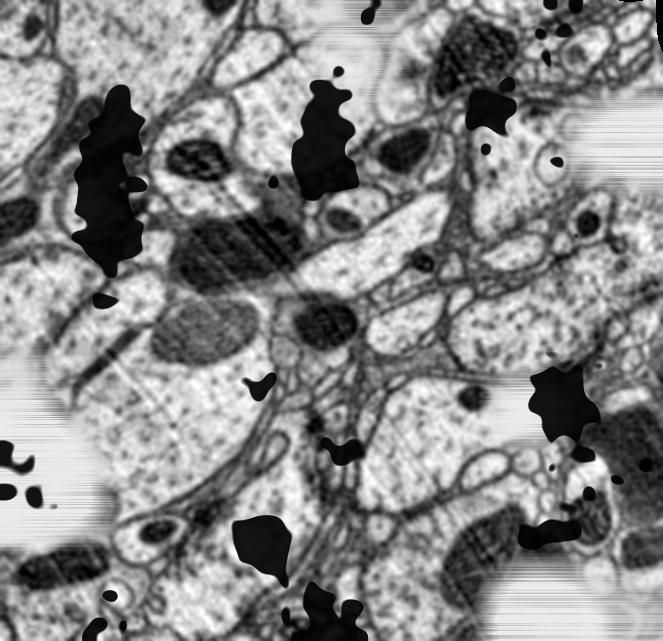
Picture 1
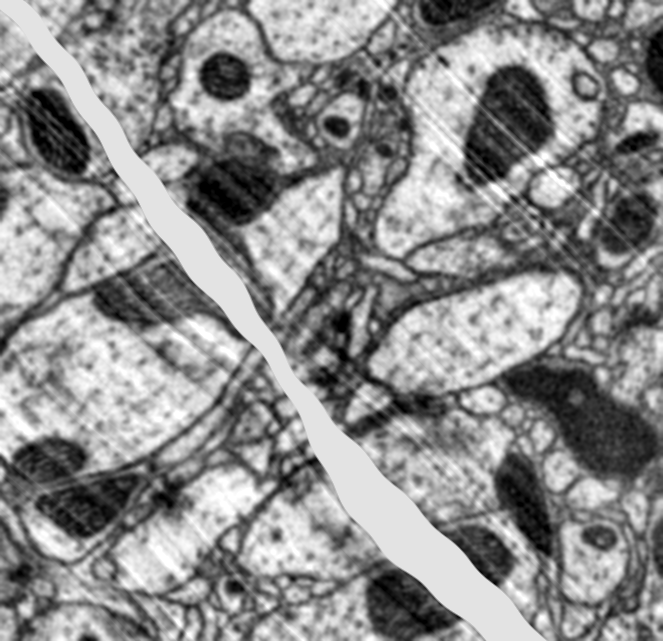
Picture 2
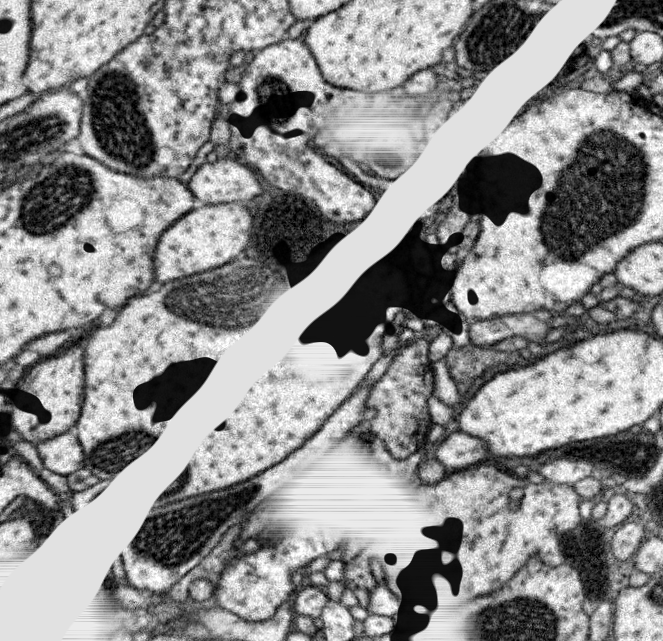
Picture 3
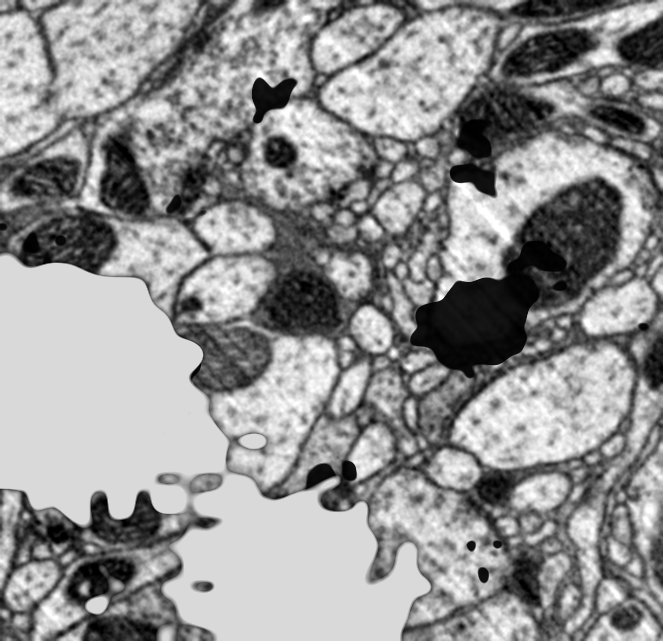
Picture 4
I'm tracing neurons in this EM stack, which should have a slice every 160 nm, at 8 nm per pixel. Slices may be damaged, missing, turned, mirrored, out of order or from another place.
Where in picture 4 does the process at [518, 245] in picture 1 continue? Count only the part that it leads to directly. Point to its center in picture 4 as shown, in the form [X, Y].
[631, 307]

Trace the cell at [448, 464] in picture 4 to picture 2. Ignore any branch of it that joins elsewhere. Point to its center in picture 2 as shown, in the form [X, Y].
[371, 399]

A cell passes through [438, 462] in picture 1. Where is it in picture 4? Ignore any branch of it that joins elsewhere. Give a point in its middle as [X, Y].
[560, 407]

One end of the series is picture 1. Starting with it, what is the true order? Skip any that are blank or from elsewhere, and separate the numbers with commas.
1, 2, 3, 4

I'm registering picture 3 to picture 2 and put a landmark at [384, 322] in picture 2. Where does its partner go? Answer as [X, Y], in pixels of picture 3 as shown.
[457, 388]

